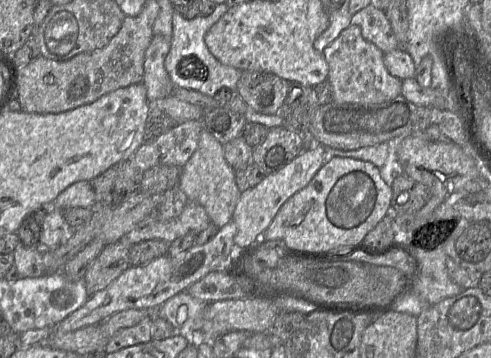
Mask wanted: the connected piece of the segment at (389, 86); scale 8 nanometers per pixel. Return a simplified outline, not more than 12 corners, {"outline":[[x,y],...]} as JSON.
{"outline":[[351,24],[323,55],[333,102],[401,95],[384,53]]}

